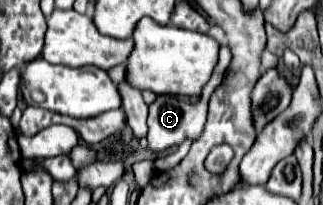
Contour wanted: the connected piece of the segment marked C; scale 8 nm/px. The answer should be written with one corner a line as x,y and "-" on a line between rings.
203,94
203,98
193,108
189,102
177,96
157,96
155,102
149,104
149,148
159,154
163,150
169,150
171,146
179,146
185,138
195,140
205,126
207,98
209,94

